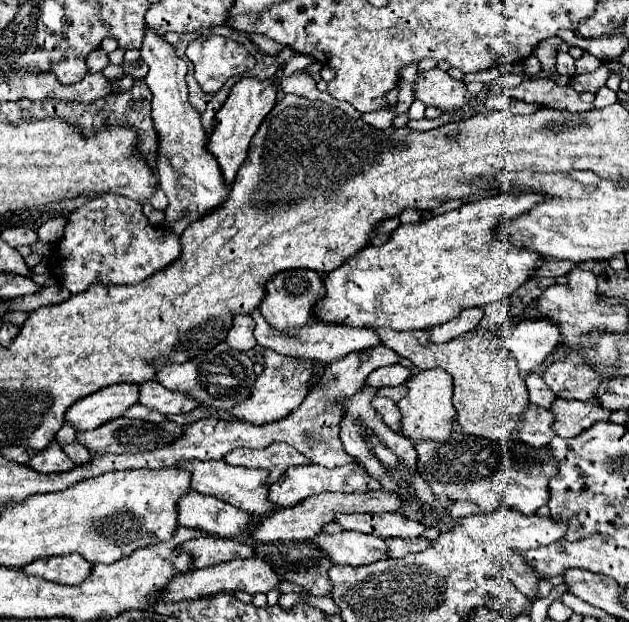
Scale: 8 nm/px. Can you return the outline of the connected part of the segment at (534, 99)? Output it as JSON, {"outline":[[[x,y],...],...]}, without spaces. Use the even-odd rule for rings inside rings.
{"outline":[[[547,77],[527,79],[517,89],[509,89],[505,93],[513,99],[519,99],[531,105],[539,105],[539,107],[549,107],[549,109],[567,109],[573,113],[595,109],[593,103],[583,103],[579,99],[579,93],[571,85],[561,87]]]}

